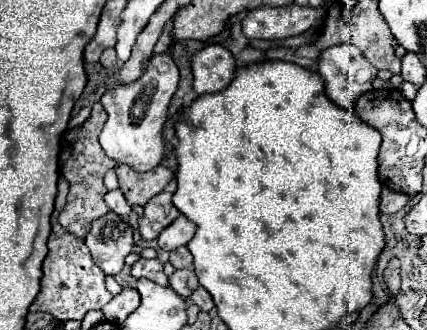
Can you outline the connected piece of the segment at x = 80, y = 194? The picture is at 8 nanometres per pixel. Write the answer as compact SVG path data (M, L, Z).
M101 102L93 104L93 112L89 116L89 120L85 124L81 124L75 130L67 130L61 138L61 154L59 154L59 166L61 166L61 174L67 178L69 182L69 194L67 194L67 204L63 208L63 212L59 214L59 224L73 232L77 238L85 238L89 234L89 224L95 218L101 218L103 214L109 212L109 208L105 208L103 202L103 194L107 192L105 184L103 184L103 176L107 170L115 168L113 160L109 160L105 156L105 152L101 152L99 146L99 132L105 126L107 120L107 112L101 106Z

